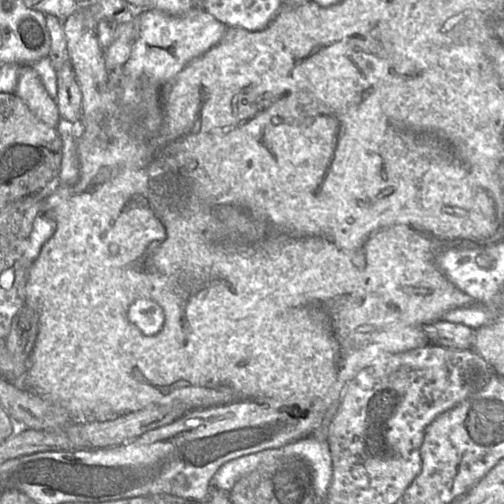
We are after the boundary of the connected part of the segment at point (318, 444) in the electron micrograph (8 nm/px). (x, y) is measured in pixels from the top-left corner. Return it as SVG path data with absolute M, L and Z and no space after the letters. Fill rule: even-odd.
M305 437L282 447L292 459L308 464L313 474L316 496L324 502L333 477L333 461L328 440Z

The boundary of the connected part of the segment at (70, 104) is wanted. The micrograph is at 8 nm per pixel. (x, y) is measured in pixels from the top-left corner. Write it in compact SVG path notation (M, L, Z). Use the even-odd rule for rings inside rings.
M66 61L56 73L56 103L60 116L72 124L78 124L82 114L82 94L71 63Z

